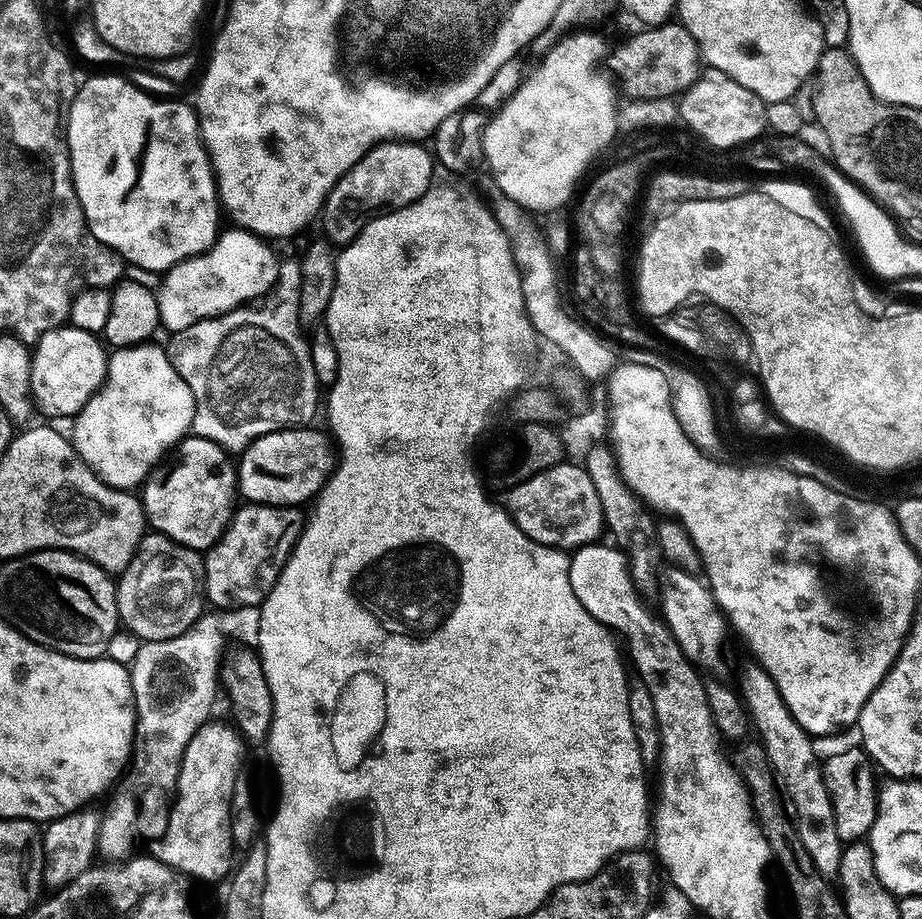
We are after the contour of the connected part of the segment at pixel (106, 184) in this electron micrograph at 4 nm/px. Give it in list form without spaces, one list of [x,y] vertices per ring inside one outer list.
[[[92,76],[85,84],[83,81],[77,87],[76,96],[68,108],[66,135],[68,157],[72,163],[72,181],[76,187],[78,202],[88,220],[88,229],[92,231],[94,238],[98,238],[98,242],[110,246],[131,267],[133,264],[136,268],[145,268],[146,271],[157,274],[167,272],[169,268],[191,259],[192,256],[201,256],[207,248],[211,248],[222,228],[222,205],[212,159],[208,156],[203,137],[200,136],[200,117],[196,115],[195,107],[191,103],[183,104],[180,100],[155,100],[150,93],[143,92],[138,85],[131,84],[120,76]]]

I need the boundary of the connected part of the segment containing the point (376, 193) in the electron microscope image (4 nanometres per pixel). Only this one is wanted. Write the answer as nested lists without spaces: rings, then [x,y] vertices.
[[[385,140],[383,144],[375,144],[325,198],[323,235],[333,245],[349,244],[374,218],[397,212],[422,198],[434,182],[434,156],[424,146],[411,140]]]

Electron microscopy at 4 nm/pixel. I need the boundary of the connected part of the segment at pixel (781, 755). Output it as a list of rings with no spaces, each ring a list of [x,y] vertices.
[[[749,662],[741,670],[738,691],[748,709],[751,727],[760,731],[759,743],[764,745],[772,774],[776,777],[776,786],[792,818],[792,824],[798,830],[798,838],[802,846],[806,846],[806,854],[810,854],[821,876],[835,877],[846,844],[838,838],[834,806],[826,790],[821,757],[816,757],[816,748],[812,745],[815,744],[813,737],[790,714],[778,686],[774,686],[774,678],[770,678],[761,664]]]

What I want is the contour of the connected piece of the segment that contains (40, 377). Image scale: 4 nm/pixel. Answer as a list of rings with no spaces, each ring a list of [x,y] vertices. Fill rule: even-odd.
[[[65,326],[50,330],[31,349],[30,386],[35,407],[44,416],[75,418],[104,385],[109,353],[101,337],[81,328]]]

